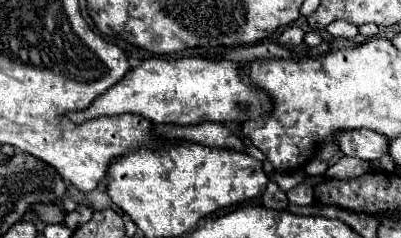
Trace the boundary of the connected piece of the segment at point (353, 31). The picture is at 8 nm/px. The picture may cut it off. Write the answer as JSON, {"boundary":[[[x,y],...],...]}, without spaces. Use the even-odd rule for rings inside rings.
{"boundary":[[[336,20],[336,22],[328,24],[326,30],[332,36],[340,36],[340,38],[354,38],[358,34],[358,26],[352,22],[346,22],[346,20]]]}

